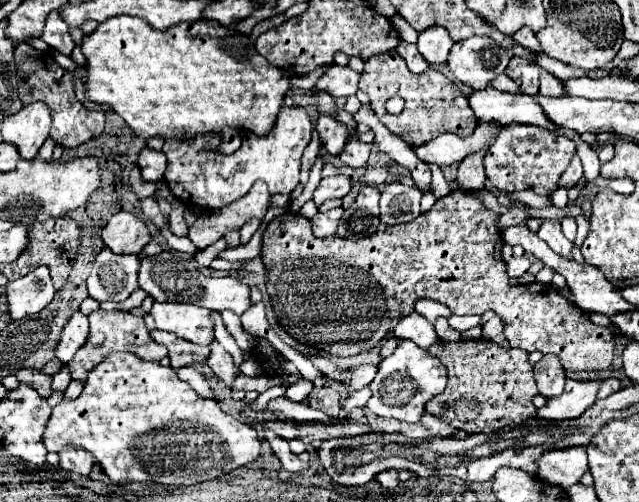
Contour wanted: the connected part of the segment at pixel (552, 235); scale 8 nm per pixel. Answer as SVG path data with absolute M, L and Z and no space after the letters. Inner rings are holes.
M542 219L542 227L538 231L538 237L550 245L560 257L572 259L572 241L568 241L560 231L560 221L548 221Z

